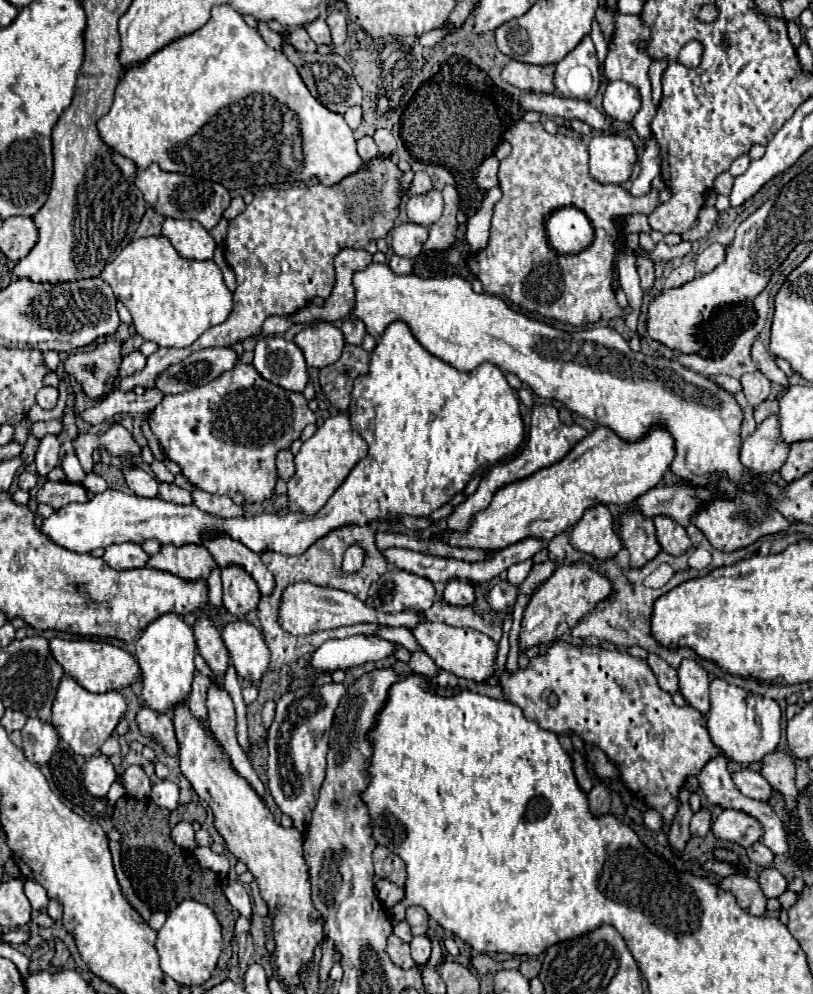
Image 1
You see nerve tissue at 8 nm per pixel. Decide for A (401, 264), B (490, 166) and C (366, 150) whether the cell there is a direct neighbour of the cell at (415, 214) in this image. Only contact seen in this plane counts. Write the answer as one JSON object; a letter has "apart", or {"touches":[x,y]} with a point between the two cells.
{"A":"apart","B":"apart","C":"apart"}

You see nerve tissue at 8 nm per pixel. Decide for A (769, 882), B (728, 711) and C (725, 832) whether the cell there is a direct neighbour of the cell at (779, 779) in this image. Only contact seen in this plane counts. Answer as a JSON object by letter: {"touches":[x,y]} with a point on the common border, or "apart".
{"A":"apart","B":{"touches":[766,754]},"C":"apart"}

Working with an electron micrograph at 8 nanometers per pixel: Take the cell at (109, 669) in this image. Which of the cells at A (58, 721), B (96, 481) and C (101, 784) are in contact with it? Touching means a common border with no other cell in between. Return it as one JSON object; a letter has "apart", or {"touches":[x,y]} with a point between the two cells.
{"A":{"touches":[85,688]},"B":"apart","C":"apart"}

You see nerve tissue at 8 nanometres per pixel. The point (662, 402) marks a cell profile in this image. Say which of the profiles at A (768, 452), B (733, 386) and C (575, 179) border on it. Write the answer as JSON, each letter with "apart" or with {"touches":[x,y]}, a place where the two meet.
{"A":{"touches":[746,466]},"B":{"touches":[720,386]},"C":{"touches":[497,296]}}

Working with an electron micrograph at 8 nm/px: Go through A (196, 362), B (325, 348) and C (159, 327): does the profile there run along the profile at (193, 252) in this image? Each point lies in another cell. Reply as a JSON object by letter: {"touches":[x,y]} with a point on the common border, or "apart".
{"A":"apart","B":"apart","C":{"touches":[179,253]}}

